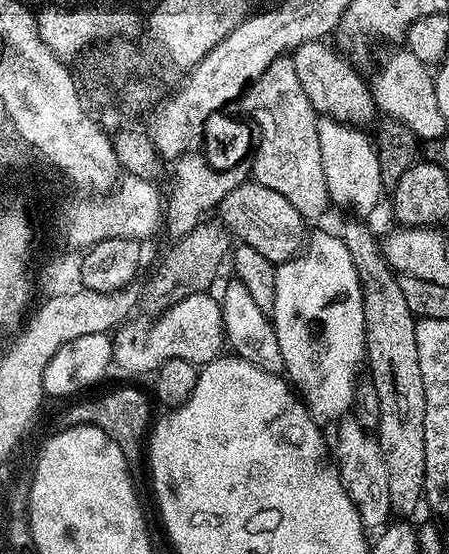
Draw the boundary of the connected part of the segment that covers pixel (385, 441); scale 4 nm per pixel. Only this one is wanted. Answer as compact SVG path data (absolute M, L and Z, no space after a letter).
M347 224L337 232L340 240L345 242L349 254L355 263L359 275L359 285L363 291L363 313L367 327L366 367L371 367L370 383L377 390L379 399L379 427L377 439L379 449L384 454L387 475L389 477L390 506L394 515L405 518L417 508L422 501L425 476L425 386L421 382L421 362L417 362L416 317L405 303L405 294L401 294L399 276L391 271L383 257L380 241L363 224Z

